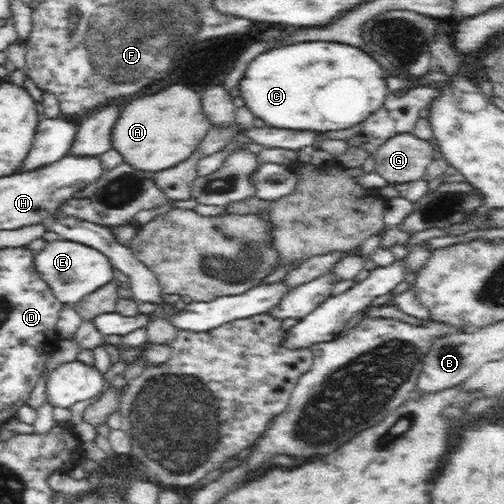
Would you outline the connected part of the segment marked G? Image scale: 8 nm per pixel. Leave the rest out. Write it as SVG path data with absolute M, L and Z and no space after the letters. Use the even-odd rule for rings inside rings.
M402 133L389 138L372 156L374 172L390 184L406 184L420 180L439 154L433 141Z

